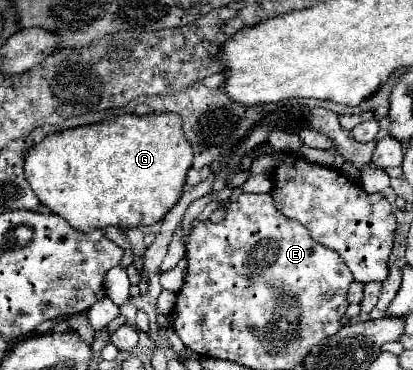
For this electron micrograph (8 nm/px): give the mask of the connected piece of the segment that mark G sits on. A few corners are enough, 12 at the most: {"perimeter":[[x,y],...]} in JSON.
{"perimeter":[[181,116],[51,134],[25,178],[91,232],[153,226],[193,146]]}

